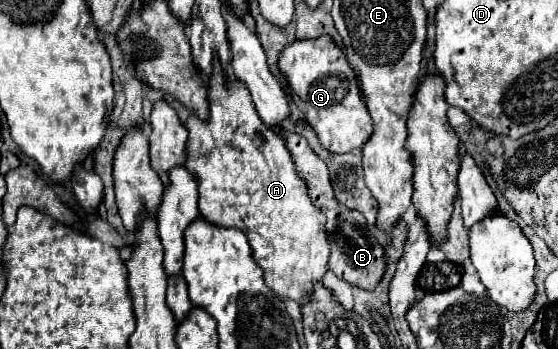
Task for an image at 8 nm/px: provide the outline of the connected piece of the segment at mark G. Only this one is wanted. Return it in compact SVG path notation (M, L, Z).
M329 35L317 39L295 39L279 55L279 69L287 77L291 97L305 113L309 125L317 131L319 141L331 153L347 153L361 149L371 137L371 115L361 99L355 71L349 67L347 57Z

